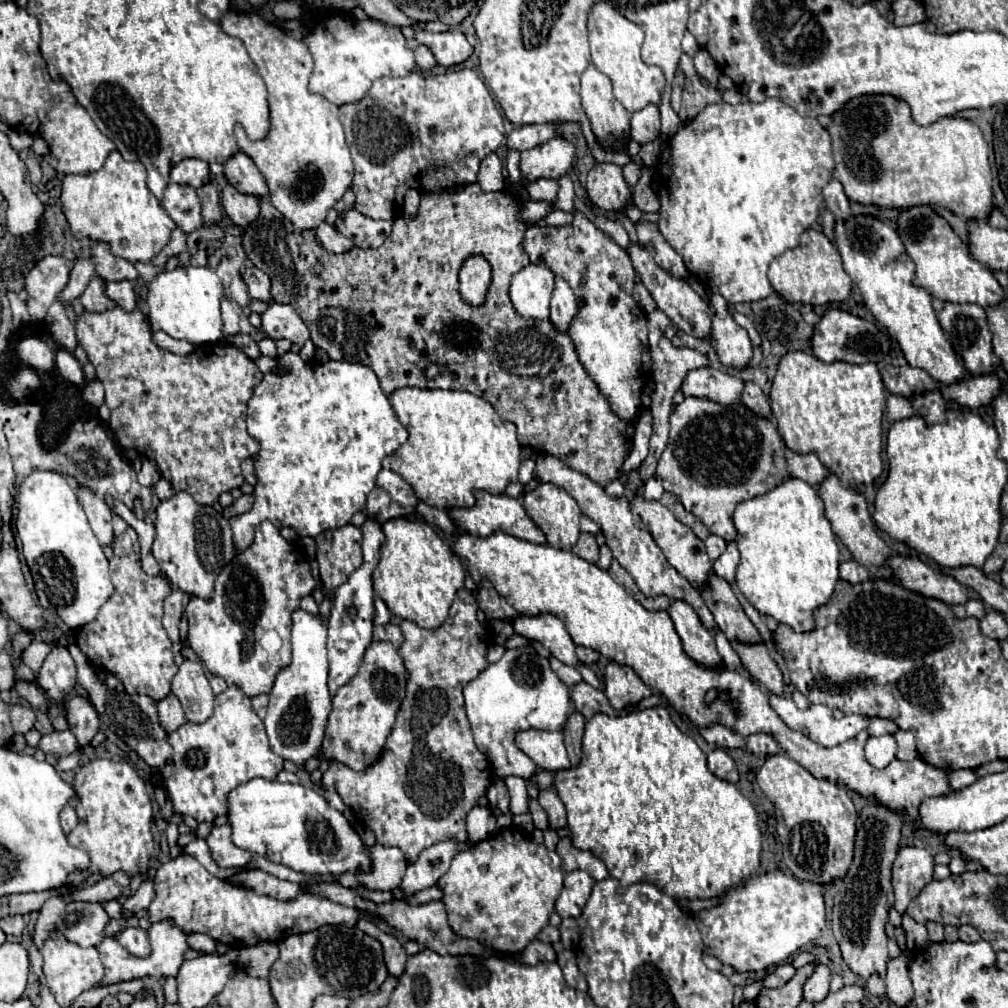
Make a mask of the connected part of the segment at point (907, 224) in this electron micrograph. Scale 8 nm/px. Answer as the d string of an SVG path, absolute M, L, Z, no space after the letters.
M910 206L900 210L896 218L896 230L900 240L904 242L906 254L912 258L916 266L912 284L924 288L942 302L956 302L956 304L972 302L988 306L988 304L998 304L1004 298L1004 290L1000 288L992 272L970 256L968 246L960 240L960 236L934 208Z

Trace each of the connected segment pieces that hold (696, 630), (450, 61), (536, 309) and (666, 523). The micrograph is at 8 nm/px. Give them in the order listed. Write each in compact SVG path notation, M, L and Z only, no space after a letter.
M674 600L668 608L668 614L676 626L678 636L682 638L686 654L704 666L718 666L720 656L716 652L714 636L702 626L694 608L690 608L690 604L684 600Z
M458 28L442 32L442 34L432 34L432 32L426 32L426 30L418 30L416 40L430 46L432 54L436 56L436 62L440 66L446 66L446 68L462 64L474 52L472 46L468 44L466 36Z
M528 264L510 282L510 300L514 310L524 318L544 320L550 310L554 274L544 264Z
M634 492L632 500L630 500L630 510L642 518L644 528L652 534L652 538L656 540L656 544L660 546L660 550L664 552L664 556L668 558L668 562L686 578L690 580L690 584L694 588L704 588L708 582L708 572L712 570L712 562L706 554L704 542L680 520L676 520L676 516L662 506L658 500L646 500L640 492Z

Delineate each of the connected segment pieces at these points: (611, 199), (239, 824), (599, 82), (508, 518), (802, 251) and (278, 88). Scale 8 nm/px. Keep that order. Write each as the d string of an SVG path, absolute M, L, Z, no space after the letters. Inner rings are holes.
M596 164L588 172L586 184L590 200L604 212L616 212L628 202L628 184L624 182L622 168L616 164Z
M262 778L240 784L228 796L228 824L232 826L232 842L238 848L298 872L338 876L346 870L370 868L366 846L348 820L318 790L304 788L302 784L280 784Z
M592 64L580 76L580 98L592 130L598 138L614 134L622 144L622 136L630 132L630 114L612 94L610 78L598 72Z
M484 490L474 492L474 496L476 496L476 504L472 508L448 508L448 514L452 516L452 520L460 528L464 528L468 534L484 538L484 536L490 536L490 534L500 530L504 534L510 534L514 538L528 540L528 542L534 542L534 544L544 544L546 542L544 534L534 526L534 522L524 512L520 500L510 498L506 494L490 494L490 492L484 492Z
M808 228L800 236L800 244L796 248L786 250L770 264L768 280L774 292L780 294L786 302L812 304L812 306L844 302L850 296L850 288L852 288L852 278L844 272L838 250L822 232L812 228Z
M228 10L220 18L220 26L226 34L244 42L268 88L270 132L264 140L252 142L244 128L236 124L234 134L238 146L254 160L266 178L274 208L278 208L298 230L314 230L326 220L328 208L332 208L344 196L354 176L350 150L338 120L338 106L330 104L320 94L308 92L308 78L314 70L314 60L302 40L288 36L284 30L266 22L256 12L236 14Z

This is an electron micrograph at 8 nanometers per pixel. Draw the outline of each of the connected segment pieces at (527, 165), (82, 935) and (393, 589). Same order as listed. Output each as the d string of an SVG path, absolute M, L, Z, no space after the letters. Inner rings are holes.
M562 138L530 148L520 156L520 170L526 178L560 178L568 174L574 164L574 146Z
M70 902L66 912L58 918L56 928L70 940L82 948L98 946L106 938L106 924L110 916L102 908L102 904L94 902Z
M408 518L388 520L384 526L380 564L374 570L374 592L386 602L390 614L434 630L446 618L456 592L464 586L466 570L454 550L426 524Z

